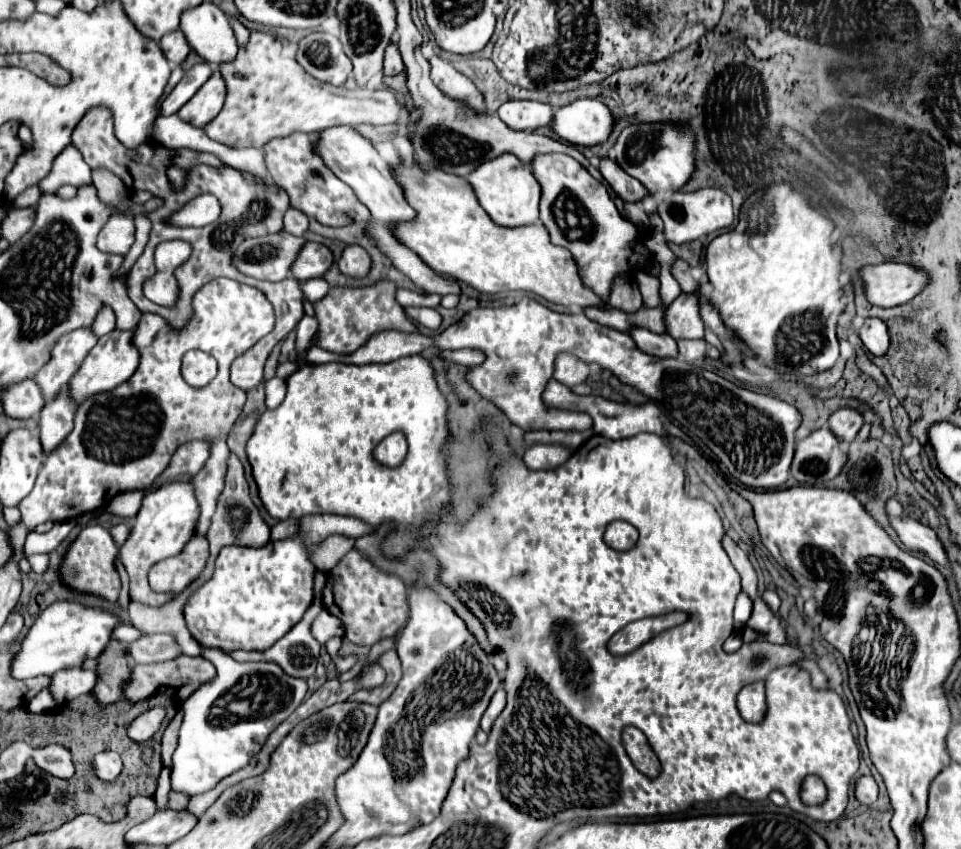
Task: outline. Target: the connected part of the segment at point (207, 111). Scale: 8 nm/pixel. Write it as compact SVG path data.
M215 69L213 75L207 79L207 83L203 83L203 87L195 93L195 97L191 97L177 115L183 121L191 123L193 127L205 127L221 111L225 103L225 95L227 95L225 81L219 69Z

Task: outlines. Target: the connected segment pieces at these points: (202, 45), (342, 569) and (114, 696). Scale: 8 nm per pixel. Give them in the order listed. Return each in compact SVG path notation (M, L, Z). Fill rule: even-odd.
M209 1L181 15L181 31L191 49L213 65L233 61L237 55L237 41L225 13Z
M349 551L329 571L323 587L323 605L347 625L347 639L363 647L395 637L403 629L409 615L407 591L403 591L401 579L377 571L359 551Z
M111 639L97 661L97 685L93 687L93 697L103 705L121 701L121 685L131 675L131 665L127 663L127 655L123 655L123 645Z

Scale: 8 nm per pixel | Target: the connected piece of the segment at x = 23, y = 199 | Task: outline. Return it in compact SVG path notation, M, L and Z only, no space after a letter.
M29 187L23 195L19 195L12 202L12 205L17 205L17 207L35 207L37 201L39 201L39 189L37 187Z

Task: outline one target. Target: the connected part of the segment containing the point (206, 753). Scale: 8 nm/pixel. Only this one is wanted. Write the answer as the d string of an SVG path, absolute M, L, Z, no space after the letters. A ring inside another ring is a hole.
M205 647L203 655L217 667L217 677L183 701L185 717L171 767L171 791L187 797L207 793L223 777L243 769L269 733L301 705L307 693L303 679L283 675L283 669L275 663L237 663L229 655Z

